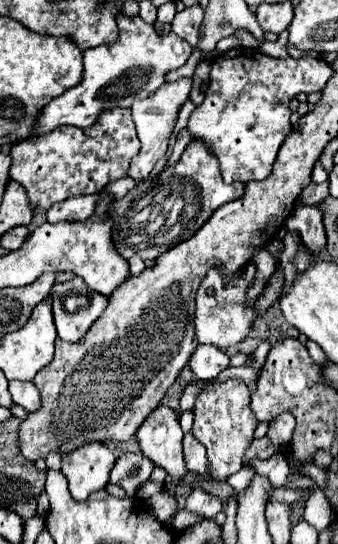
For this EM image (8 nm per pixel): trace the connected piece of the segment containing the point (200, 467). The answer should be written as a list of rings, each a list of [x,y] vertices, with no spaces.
[[[190,431],[184,433],[184,463],[186,463],[186,469],[192,473],[206,475],[206,471],[208,471],[204,445],[200,445]]]

